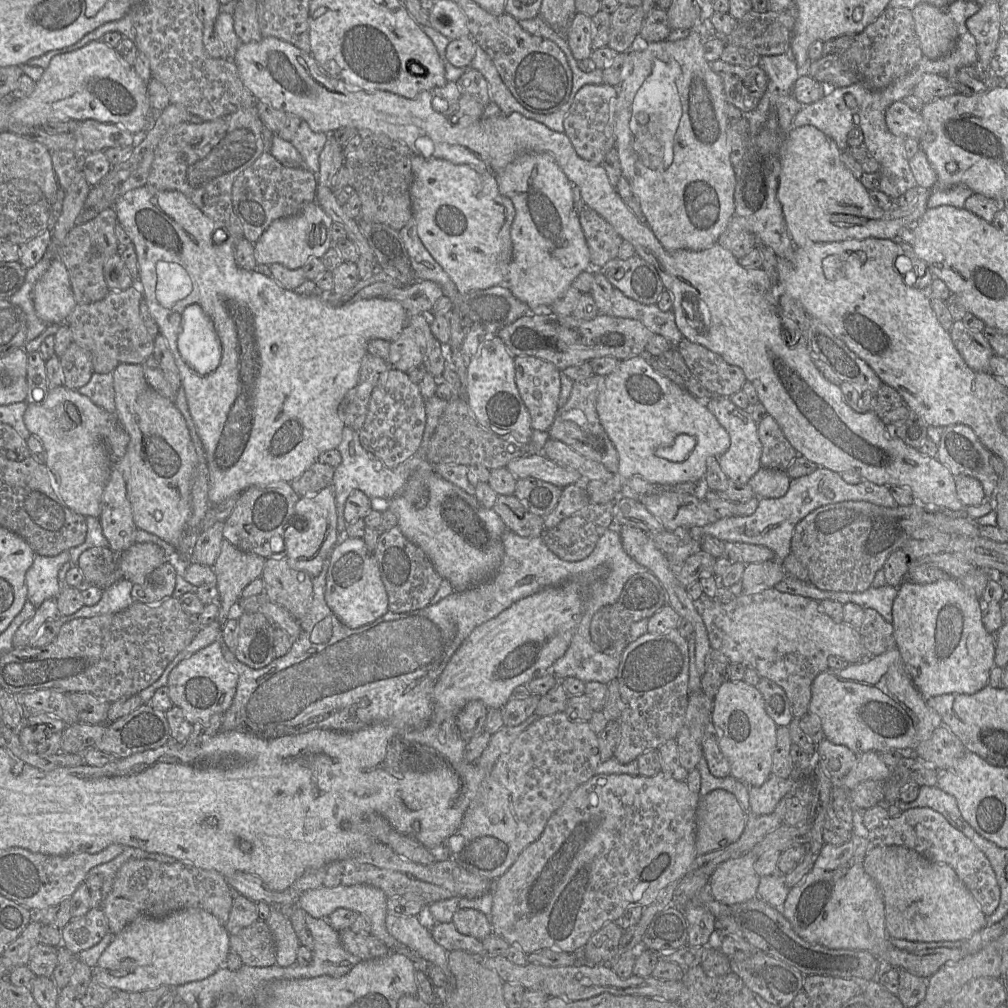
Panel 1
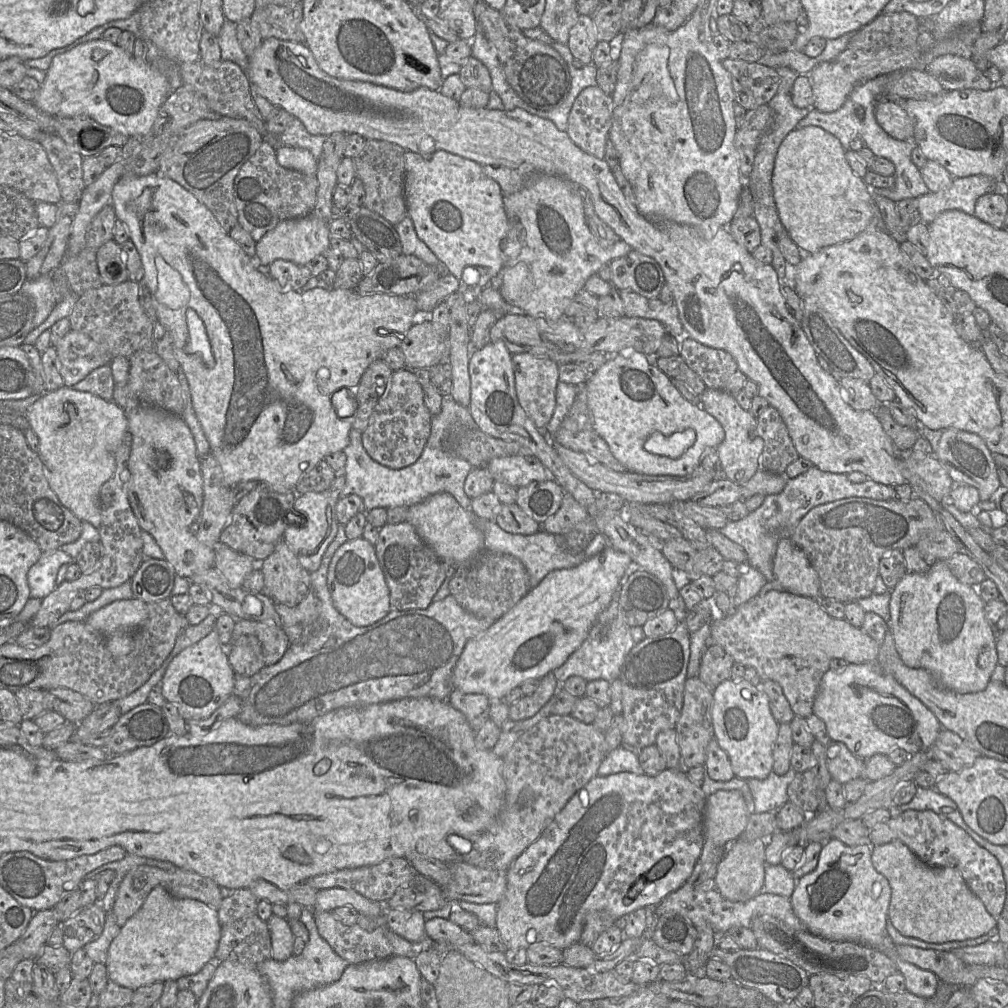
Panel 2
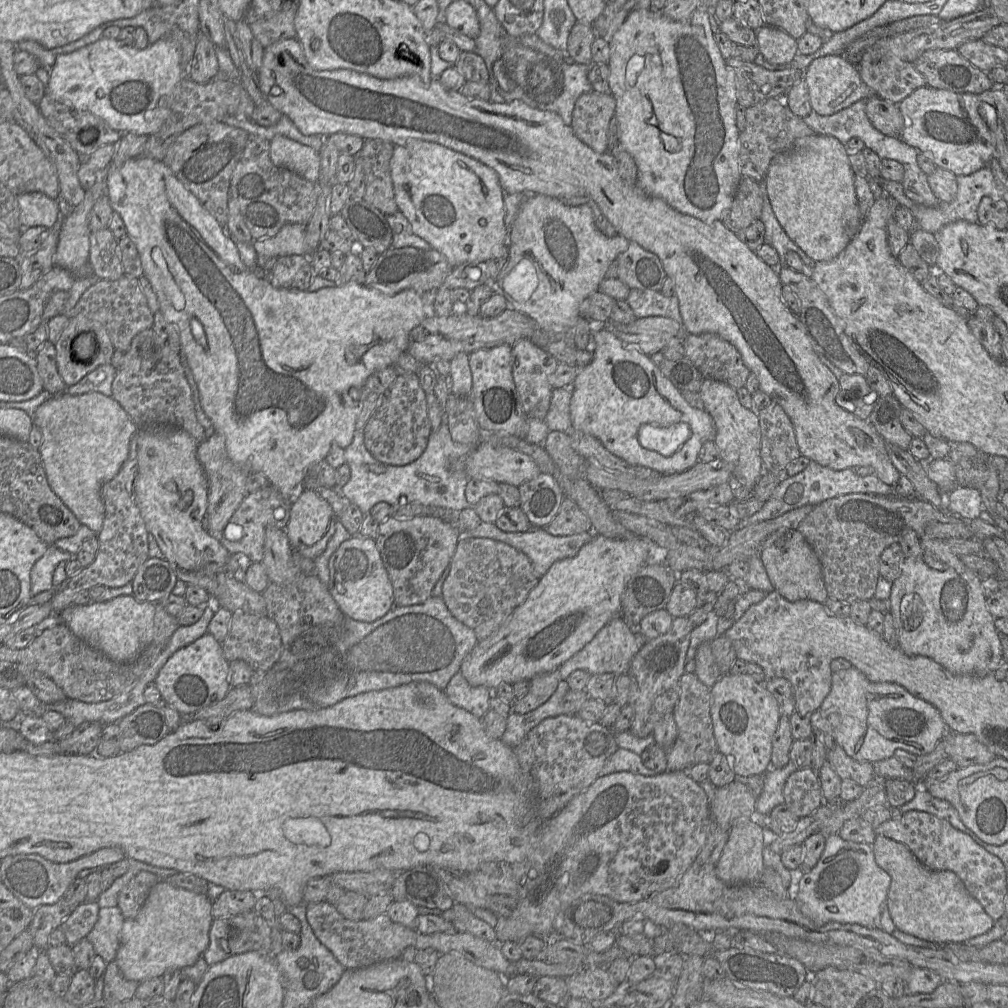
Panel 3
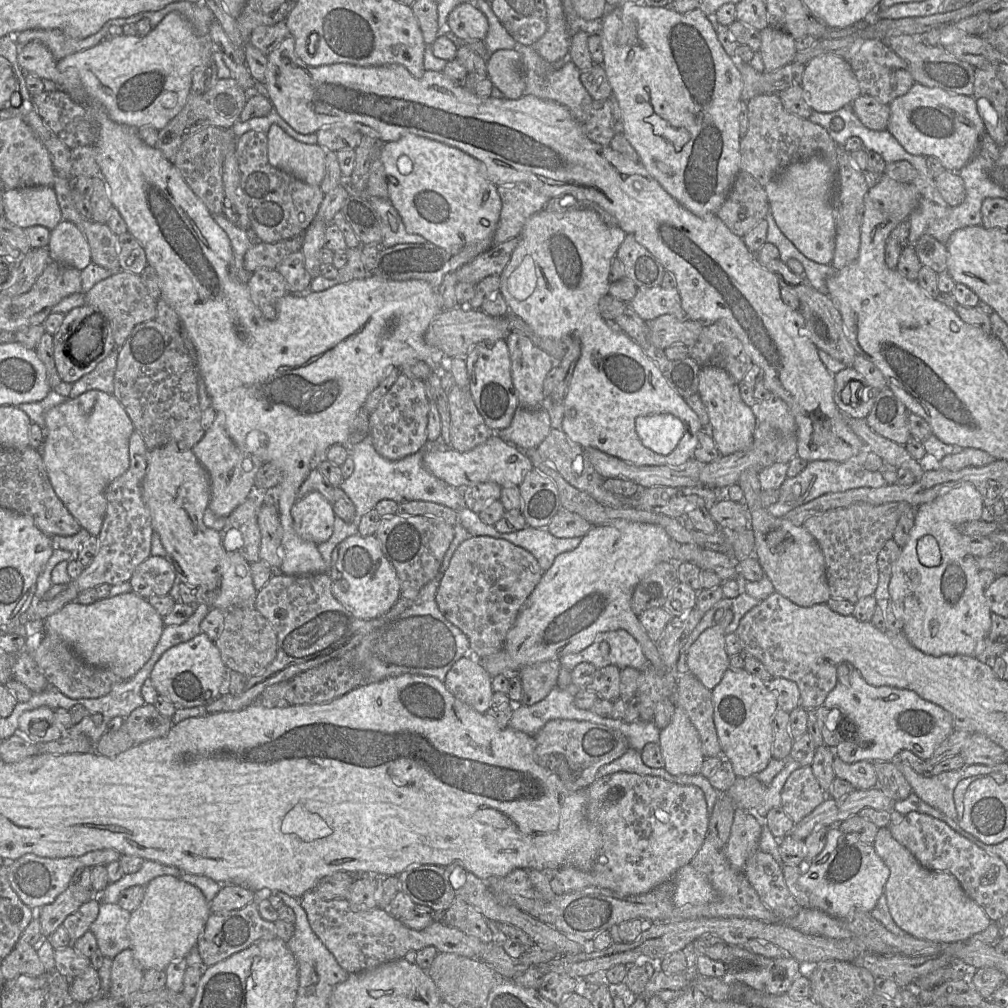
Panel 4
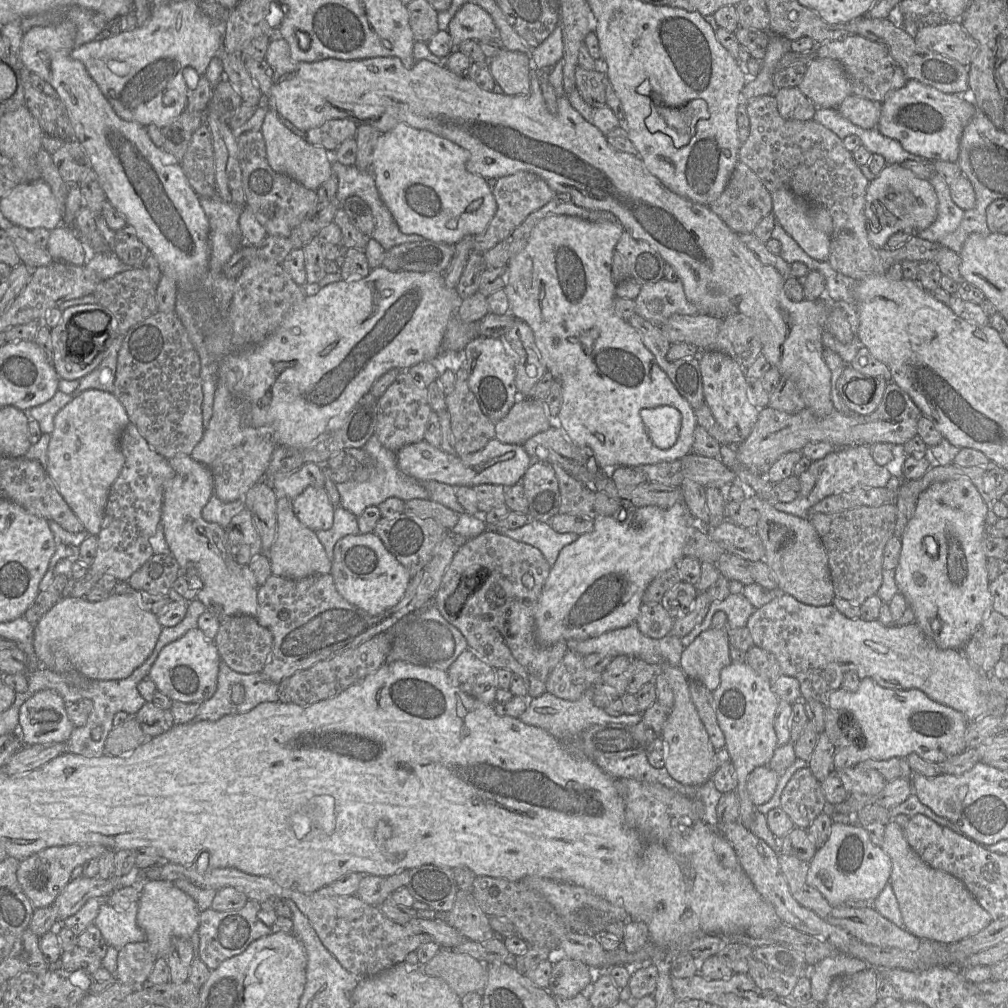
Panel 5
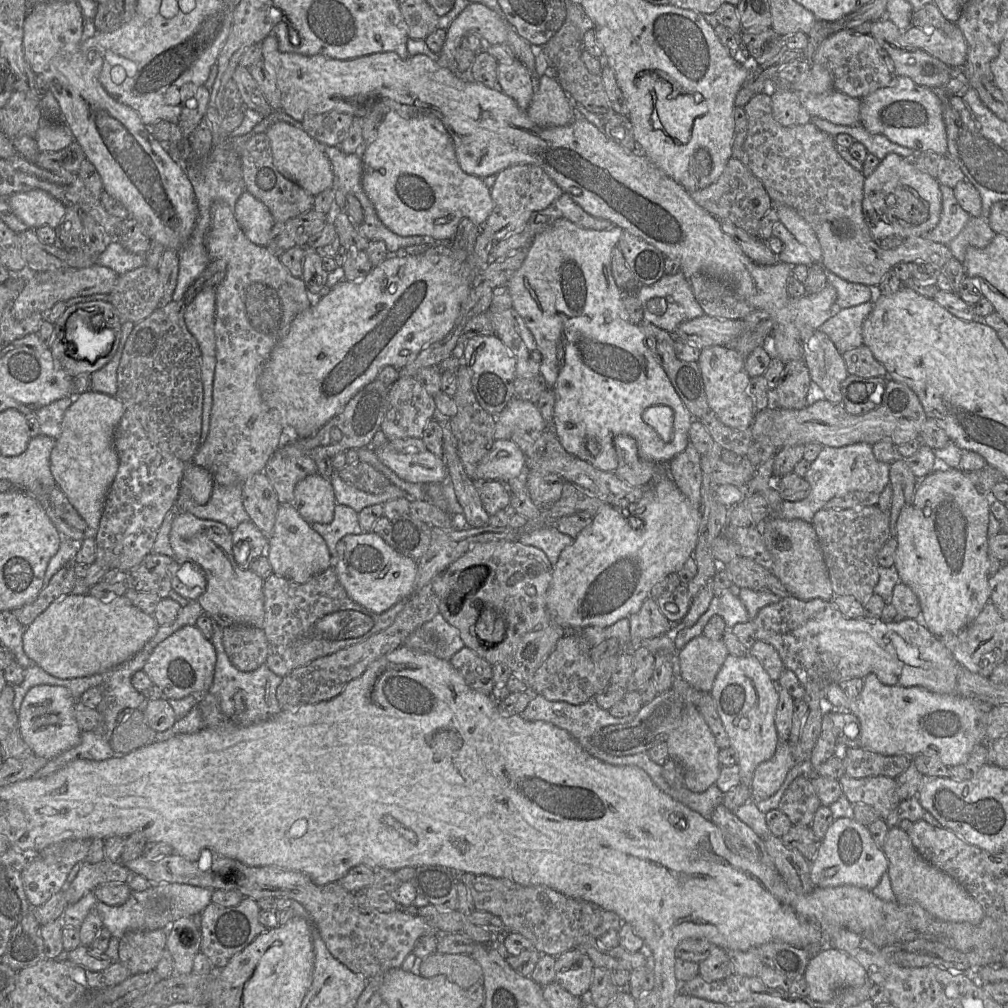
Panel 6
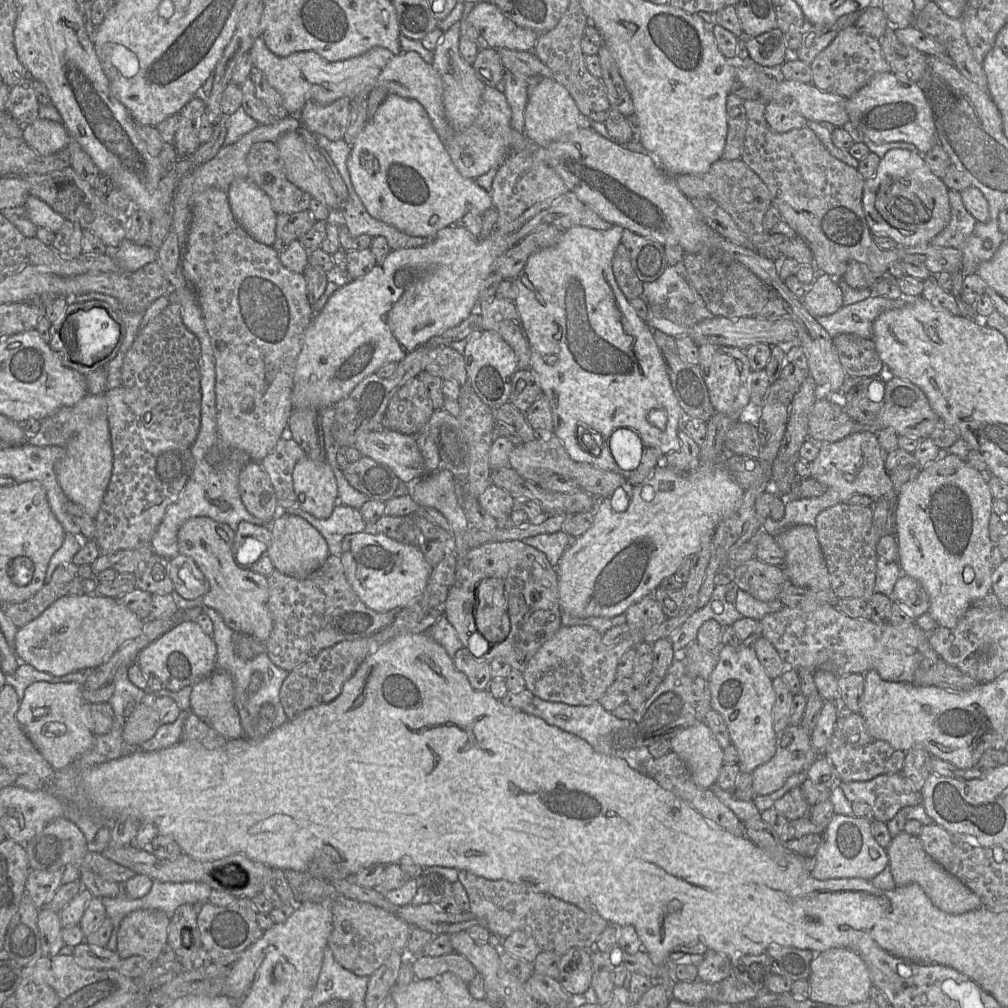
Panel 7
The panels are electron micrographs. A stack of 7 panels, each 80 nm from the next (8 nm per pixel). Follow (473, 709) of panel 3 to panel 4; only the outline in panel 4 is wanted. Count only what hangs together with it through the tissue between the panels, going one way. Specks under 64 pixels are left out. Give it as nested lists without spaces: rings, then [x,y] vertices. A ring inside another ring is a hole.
[[[471,653],[454,663],[445,677],[444,684],[449,692],[475,711],[485,714],[492,708],[492,698],[495,692],[492,687],[492,677],[483,668],[480,660]]]

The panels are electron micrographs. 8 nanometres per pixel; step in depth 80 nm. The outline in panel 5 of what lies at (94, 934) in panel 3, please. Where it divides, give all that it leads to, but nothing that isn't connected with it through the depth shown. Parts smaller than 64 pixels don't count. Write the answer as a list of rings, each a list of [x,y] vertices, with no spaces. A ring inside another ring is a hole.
[[[106,900],[101,901],[94,924],[100,930],[102,938],[108,944],[120,950],[128,943],[146,940],[145,932],[138,926],[136,917],[138,901],[125,910],[118,910]]]

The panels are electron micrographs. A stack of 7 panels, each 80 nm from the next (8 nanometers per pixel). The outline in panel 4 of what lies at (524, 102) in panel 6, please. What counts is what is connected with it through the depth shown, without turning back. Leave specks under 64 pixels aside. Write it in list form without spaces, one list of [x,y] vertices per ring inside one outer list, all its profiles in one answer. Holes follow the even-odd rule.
[[[517,49],[495,51],[487,60],[487,75],[507,99],[525,94],[526,81],[521,71],[521,53]]]

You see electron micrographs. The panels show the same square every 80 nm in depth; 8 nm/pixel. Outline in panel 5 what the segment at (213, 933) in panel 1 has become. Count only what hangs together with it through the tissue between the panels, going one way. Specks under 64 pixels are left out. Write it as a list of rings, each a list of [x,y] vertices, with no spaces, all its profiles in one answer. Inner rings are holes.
[[[148,880],[140,886],[136,921],[145,932],[146,941],[156,958],[167,958],[173,937],[190,939],[198,930],[200,911],[195,900],[177,888],[173,882]]]

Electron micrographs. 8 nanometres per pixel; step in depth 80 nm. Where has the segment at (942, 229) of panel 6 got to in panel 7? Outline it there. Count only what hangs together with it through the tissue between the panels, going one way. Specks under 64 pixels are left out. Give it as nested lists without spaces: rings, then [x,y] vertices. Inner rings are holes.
[[[949,189],[951,218],[948,225],[930,243],[938,247],[960,247],[972,233],[977,220],[966,210],[959,191]]]

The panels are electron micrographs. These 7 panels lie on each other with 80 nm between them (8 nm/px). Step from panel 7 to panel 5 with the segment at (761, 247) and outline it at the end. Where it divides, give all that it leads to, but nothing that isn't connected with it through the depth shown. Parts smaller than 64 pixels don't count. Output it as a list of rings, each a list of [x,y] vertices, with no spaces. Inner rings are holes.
[[[738,162],[721,195],[709,208],[735,233],[752,233],[764,217],[772,213],[771,193],[745,164]]]

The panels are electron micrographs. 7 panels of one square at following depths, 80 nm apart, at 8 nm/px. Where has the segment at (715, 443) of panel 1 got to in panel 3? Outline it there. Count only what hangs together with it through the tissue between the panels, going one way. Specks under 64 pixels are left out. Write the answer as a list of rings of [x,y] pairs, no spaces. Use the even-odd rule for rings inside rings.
[[[605,325],[596,326],[592,332],[593,359],[586,367],[579,369],[571,386],[570,416],[572,429],[597,438],[613,455],[627,463],[652,469],[659,474],[678,474],[689,470],[699,461],[702,445],[712,439],[715,432],[712,417],[705,410],[691,407],[682,397],[681,392],[666,378],[650,357],[634,347],[626,346]],[[684,423],[691,431],[688,440],[670,457],[643,448],[638,440],[639,428],[644,424],[669,427]]]

